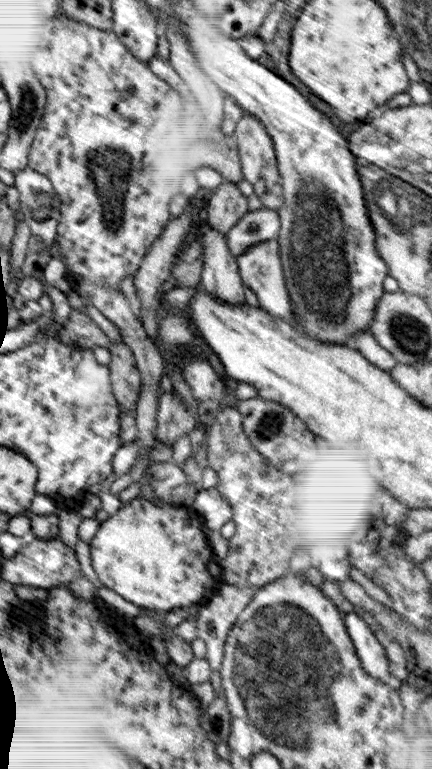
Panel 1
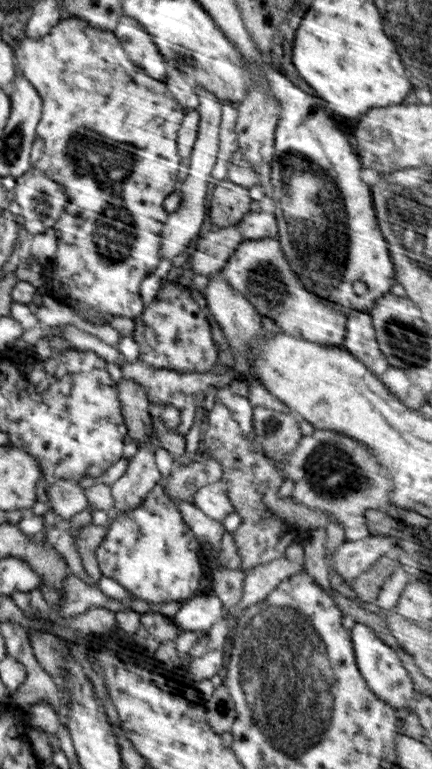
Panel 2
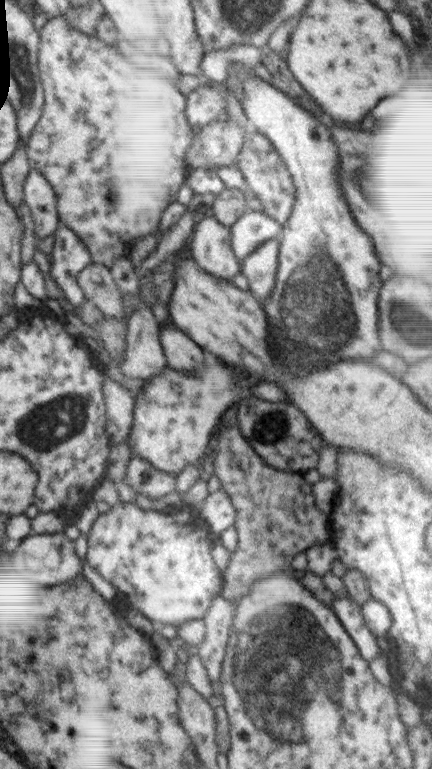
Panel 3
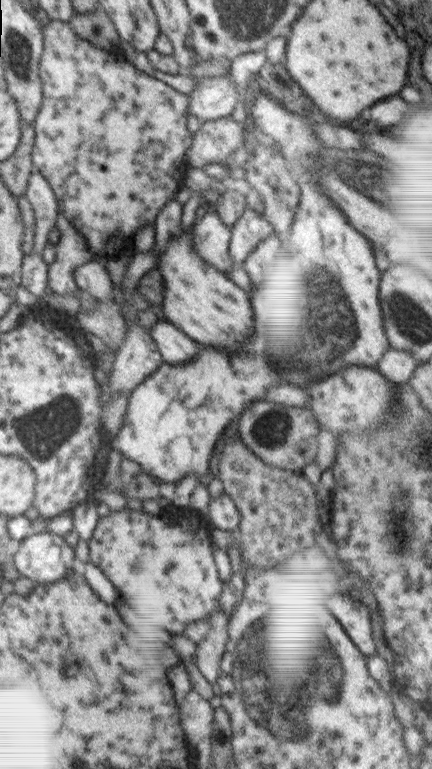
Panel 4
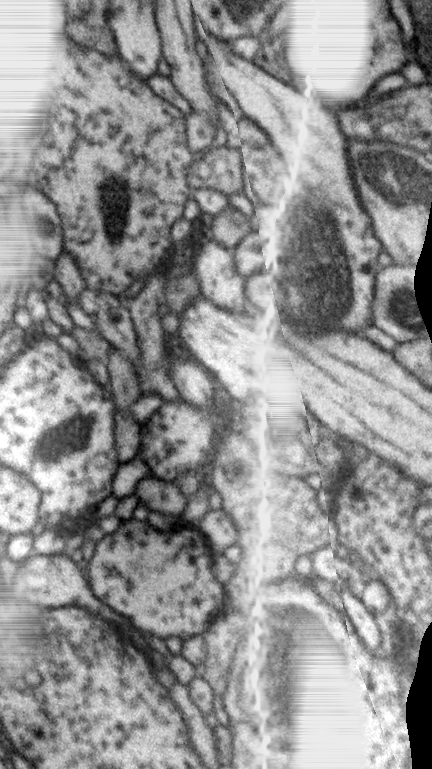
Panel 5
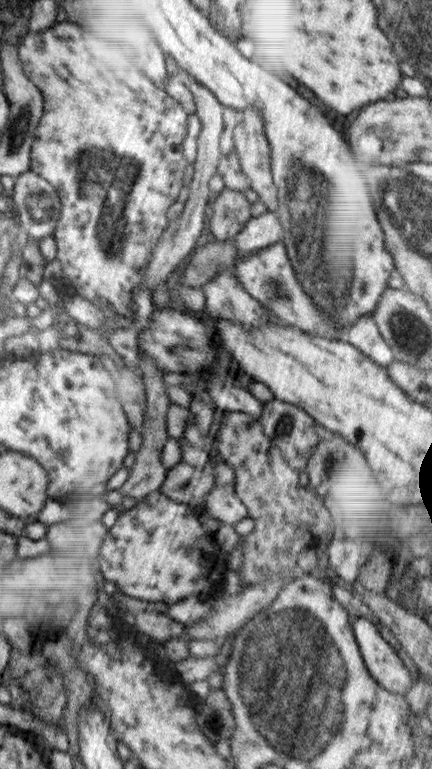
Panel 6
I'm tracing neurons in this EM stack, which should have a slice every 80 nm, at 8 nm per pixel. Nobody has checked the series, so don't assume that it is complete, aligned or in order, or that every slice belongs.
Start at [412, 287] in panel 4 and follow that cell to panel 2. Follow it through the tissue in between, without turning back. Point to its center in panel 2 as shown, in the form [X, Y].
[399, 325]

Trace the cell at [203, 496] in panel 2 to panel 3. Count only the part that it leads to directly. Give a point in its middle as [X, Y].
[218, 509]

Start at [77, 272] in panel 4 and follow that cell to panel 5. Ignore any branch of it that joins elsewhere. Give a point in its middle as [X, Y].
[114, 322]

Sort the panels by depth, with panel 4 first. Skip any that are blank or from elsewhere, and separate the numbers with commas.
4, 3, 5, 1, 6, 2

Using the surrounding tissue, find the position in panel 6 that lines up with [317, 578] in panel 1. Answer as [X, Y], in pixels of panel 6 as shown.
[324, 579]

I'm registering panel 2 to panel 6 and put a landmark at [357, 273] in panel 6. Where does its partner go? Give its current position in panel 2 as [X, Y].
[353, 276]

